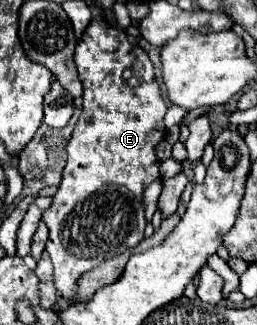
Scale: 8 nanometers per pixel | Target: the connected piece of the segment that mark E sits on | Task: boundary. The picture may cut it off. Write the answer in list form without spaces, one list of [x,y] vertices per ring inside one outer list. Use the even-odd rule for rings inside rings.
[[[103,19],[91,21],[83,33],[75,49],[75,65],[83,83],[83,111],[67,145],[69,157],[63,169],[61,185],[53,195],[51,207],[43,213],[43,221],[49,227],[45,251],[53,261],[55,287],[61,297],[73,297],[77,289],[77,277],[101,265],[105,255],[125,253],[143,239],[147,225],[143,215],[143,189],[159,179],[159,159],[155,155],[155,145],[165,137],[163,115],[167,111],[167,105],[159,95],[159,85],[155,83],[153,63],[147,53],[133,45],[121,29],[117,31]]]

